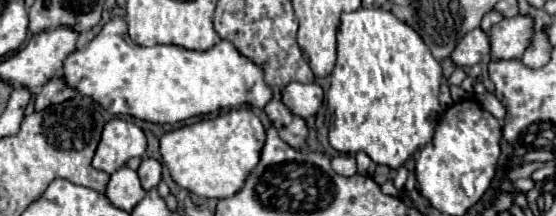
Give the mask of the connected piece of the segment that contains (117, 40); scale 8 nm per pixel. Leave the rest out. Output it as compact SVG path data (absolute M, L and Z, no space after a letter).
M118 16L110 18L92 42L64 60L62 80L114 116L134 116L156 124L176 124L224 108L264 108L272 98L262 68L242 56L228 40L220 40L206 52L164 44L146 48L130 40L128 24Z

